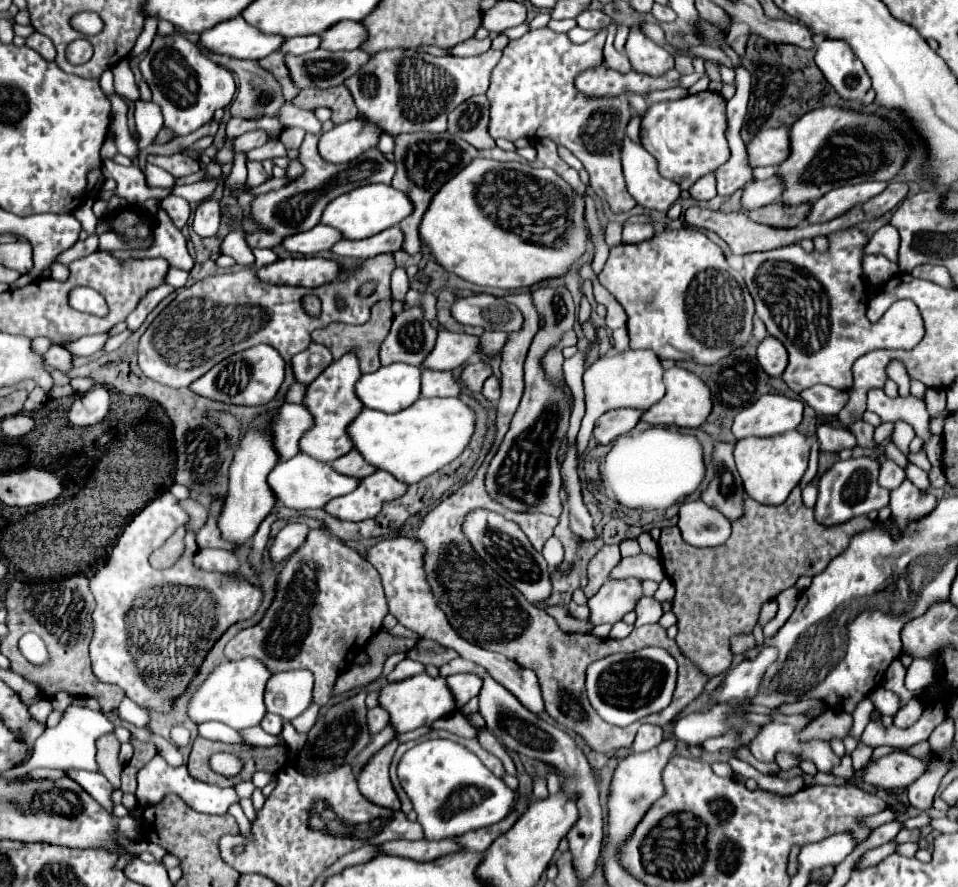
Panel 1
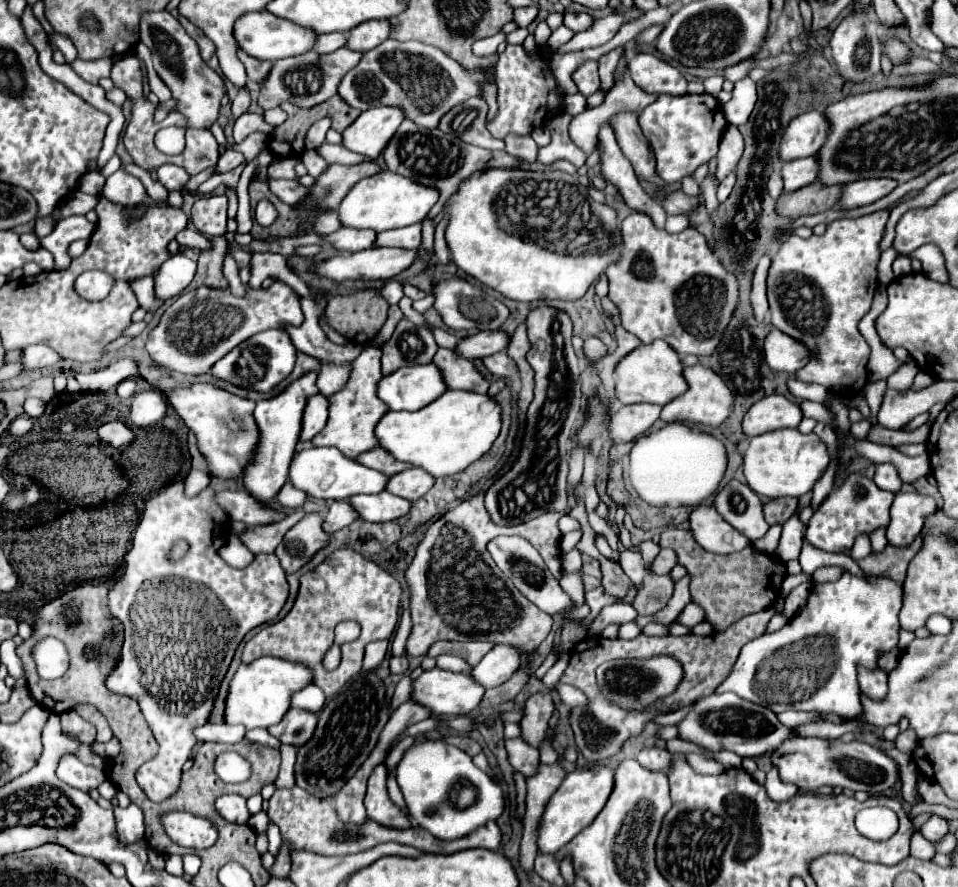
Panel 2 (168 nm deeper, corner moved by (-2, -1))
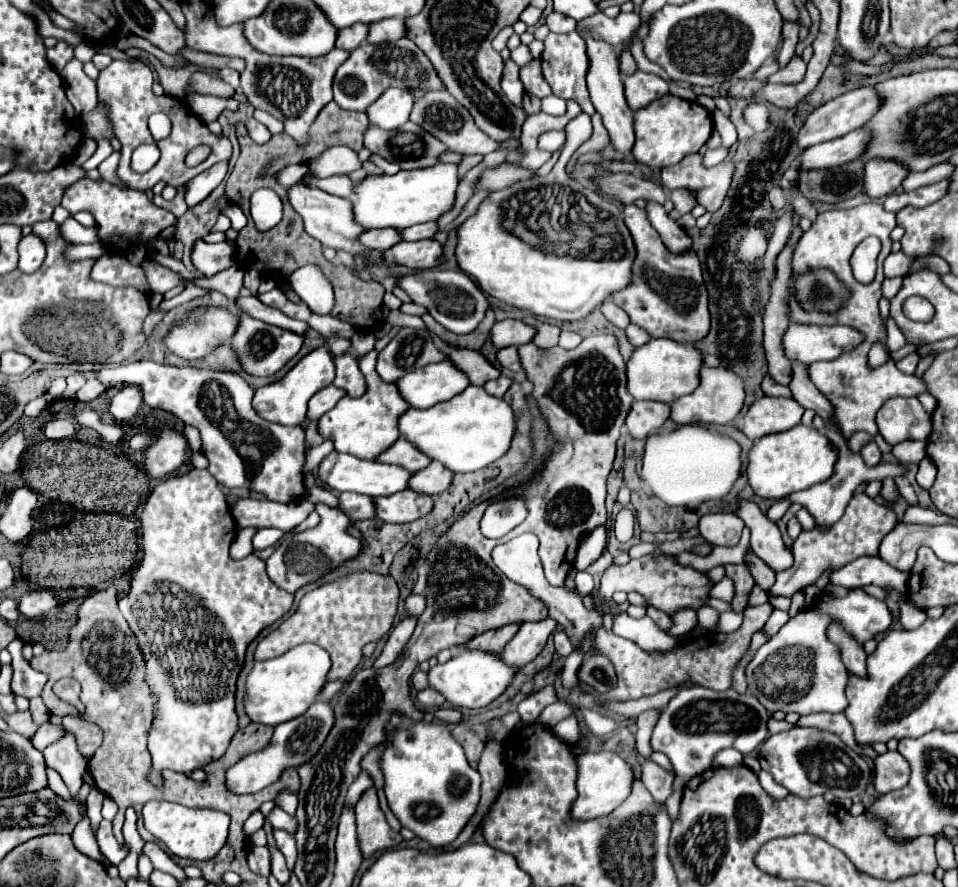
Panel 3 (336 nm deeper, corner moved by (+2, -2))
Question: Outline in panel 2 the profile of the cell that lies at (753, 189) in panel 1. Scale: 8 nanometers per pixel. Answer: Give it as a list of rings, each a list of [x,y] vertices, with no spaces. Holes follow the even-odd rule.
[[[818,155],[788,161],[782,169],[782,177],[784,191],[794,191],[800,189],[802,185],[810,185],[818,177]]]

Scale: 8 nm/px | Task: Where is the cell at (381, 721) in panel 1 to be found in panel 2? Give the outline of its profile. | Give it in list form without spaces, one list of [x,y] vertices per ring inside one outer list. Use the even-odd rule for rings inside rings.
[[[404,675],[404,677],[400,679],[400,683],[396,685],[396,691],[394,691],[394,697],[392,697],[392,703],[390,703],[392,709],[396,709],[400,703],[410,701],[410,685],[412,685],[412,679]]]

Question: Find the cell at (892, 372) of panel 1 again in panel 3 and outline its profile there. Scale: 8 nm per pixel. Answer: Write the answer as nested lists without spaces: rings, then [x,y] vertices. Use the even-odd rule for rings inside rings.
[[[891,316],[888,317],[887,320],[887,346],[890,349],[890,351],[894,352],[902,348],[904,345],[906,345],[906,339],[904,338],[904,335],[898,327],[896,326],[896,323],[891,318]]]

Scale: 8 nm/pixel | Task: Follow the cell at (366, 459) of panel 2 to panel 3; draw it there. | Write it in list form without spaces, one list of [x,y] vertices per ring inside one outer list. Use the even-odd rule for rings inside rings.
[[[398,438],[388,450],[384,450],[376,460],[384,464],[396,464],[404,470],[410,470],[412,474],[426,468],[430,464],[430,458],[426,458],[420,450],[414,450],[414,446],[408,446],[410,442],[404,442]]]

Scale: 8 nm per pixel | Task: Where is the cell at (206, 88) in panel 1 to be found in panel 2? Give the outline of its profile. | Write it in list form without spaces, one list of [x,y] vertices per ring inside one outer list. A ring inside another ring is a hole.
[[[168,11],[142,13],[140,41],[146,47],[150,47],[154,69],[176,97],[178,101],[176,109],[188,119],[188,127],[196,127],[196,129],[210,127],[218,119],[220,101],[226,95],[226,89],[222,77],[202,61],[196,41],[184,31],[178,19],[172,17]]]

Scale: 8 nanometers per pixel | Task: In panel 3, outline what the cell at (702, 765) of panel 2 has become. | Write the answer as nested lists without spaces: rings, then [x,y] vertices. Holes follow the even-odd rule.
[[[644,760],[644,762],[640,764],[640,768],[642,768],[642,782],[644,782],[644,786],[648,788],[648,792],[650,792],[658,802],[664,804],[664,800],[668,798],[668,794],[670,794],[670,790],[672,790],[672,780],[674,780],[672,772],[666,770],[666,768],[662,768],[662,766],[658,766],[658,764],[652,762],[652,760]]]

